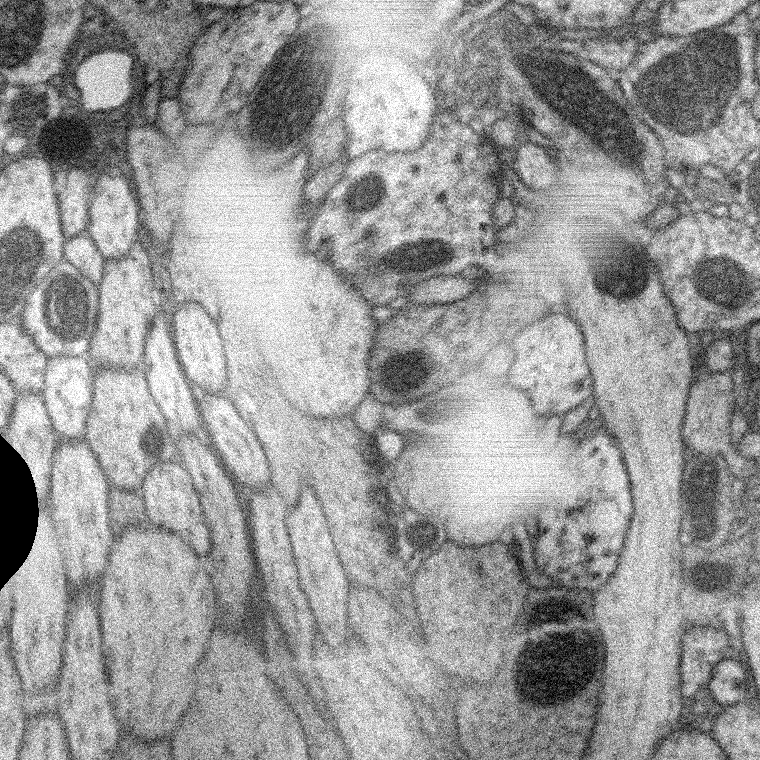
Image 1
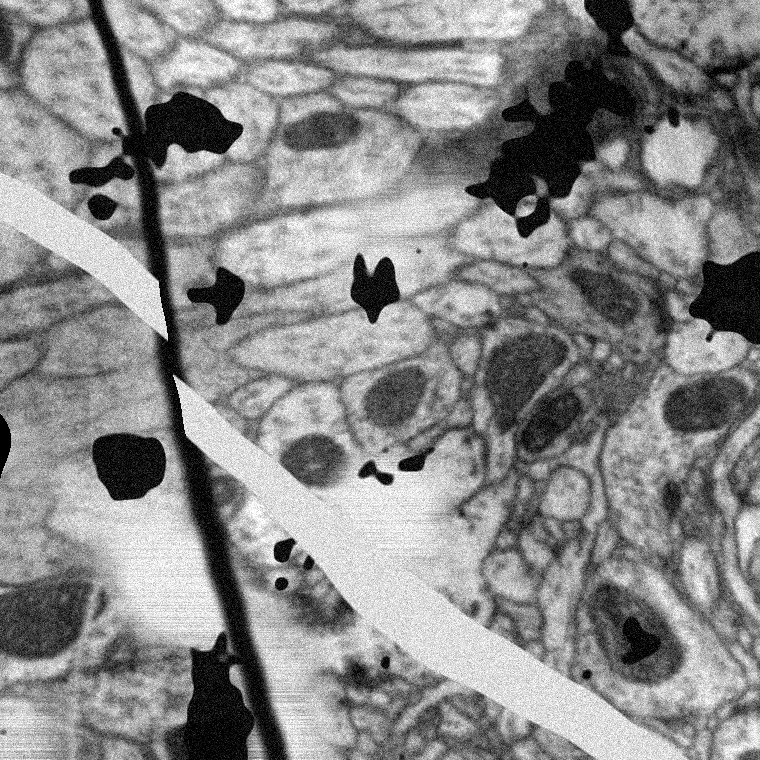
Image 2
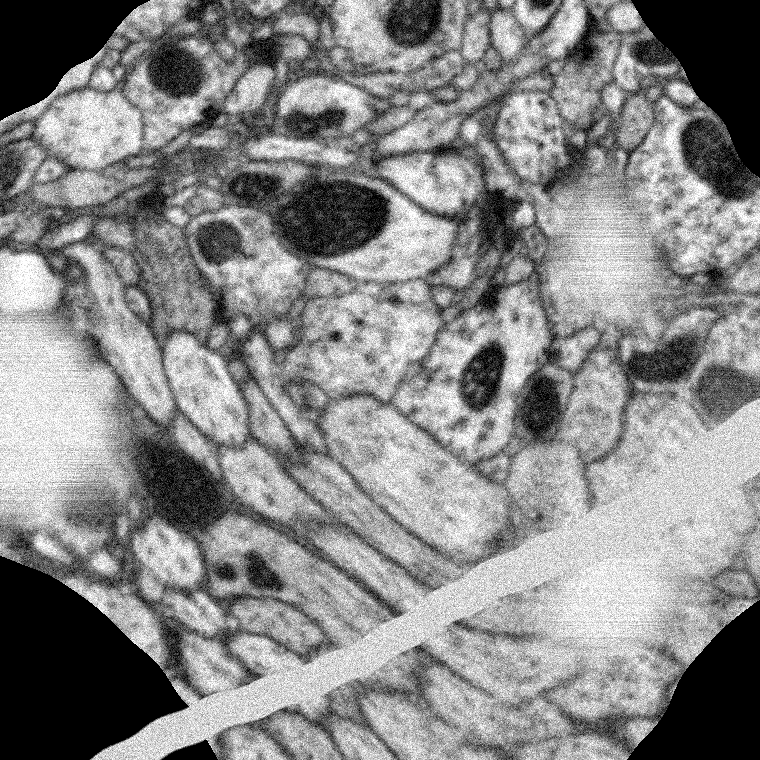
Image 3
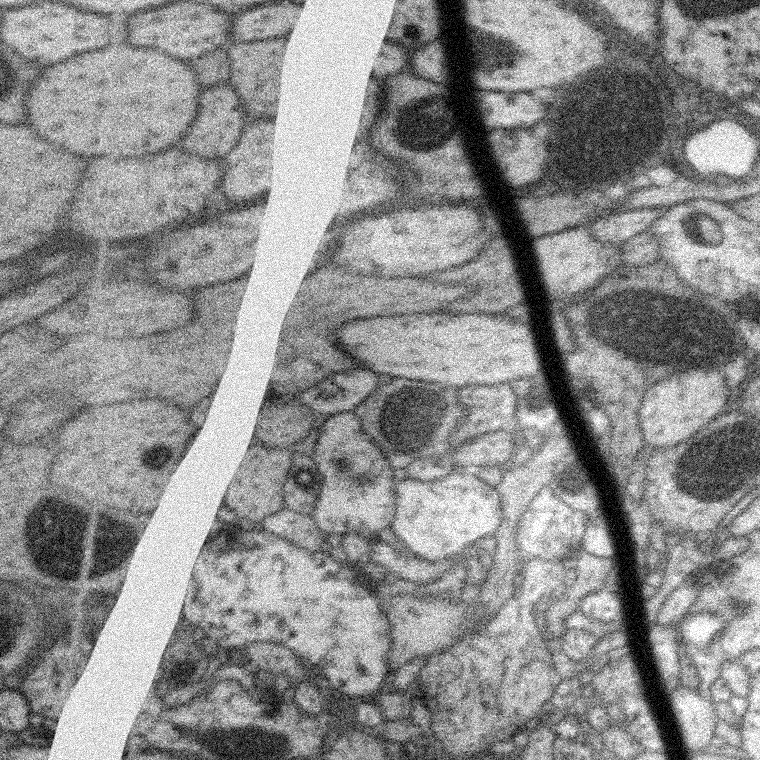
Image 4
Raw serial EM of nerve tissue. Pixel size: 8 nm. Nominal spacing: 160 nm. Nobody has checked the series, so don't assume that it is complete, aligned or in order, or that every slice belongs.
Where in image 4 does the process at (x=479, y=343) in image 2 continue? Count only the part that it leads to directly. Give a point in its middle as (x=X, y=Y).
(x=493, y=405)

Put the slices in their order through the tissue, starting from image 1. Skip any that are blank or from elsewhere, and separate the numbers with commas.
1, 4, 2, 3

